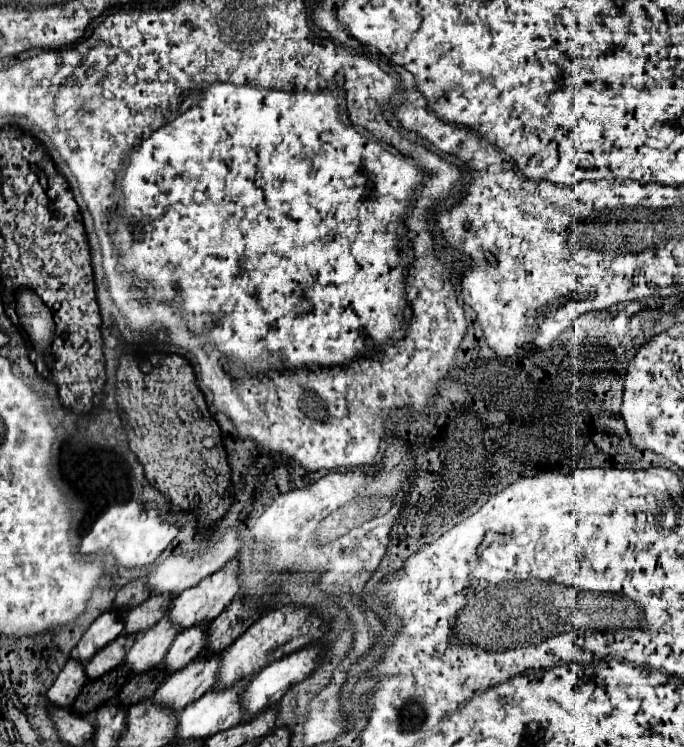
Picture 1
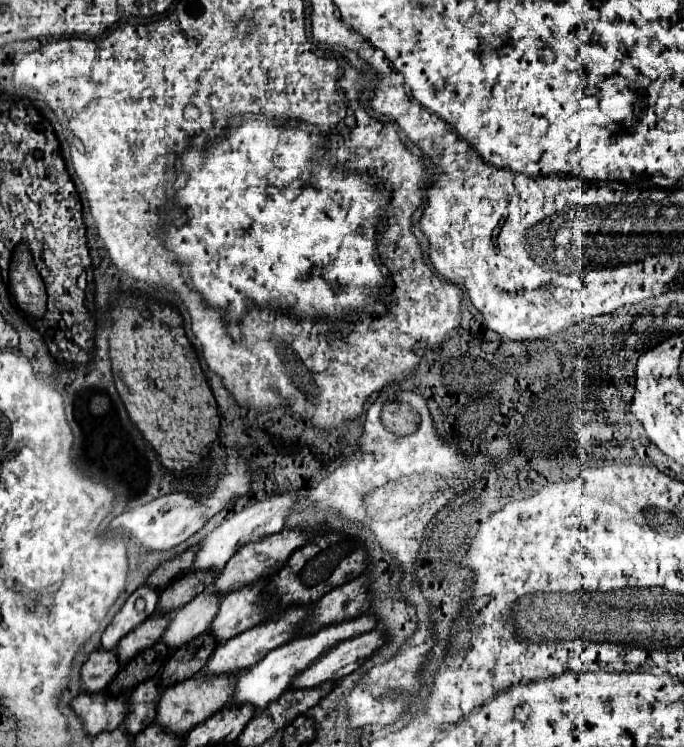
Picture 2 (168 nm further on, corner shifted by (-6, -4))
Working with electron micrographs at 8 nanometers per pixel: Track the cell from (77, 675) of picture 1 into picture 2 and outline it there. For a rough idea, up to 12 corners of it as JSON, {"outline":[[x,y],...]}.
{"outline":[[96,650],[80,670],[82,692],[102,692],[118,672],[114,650]]}

